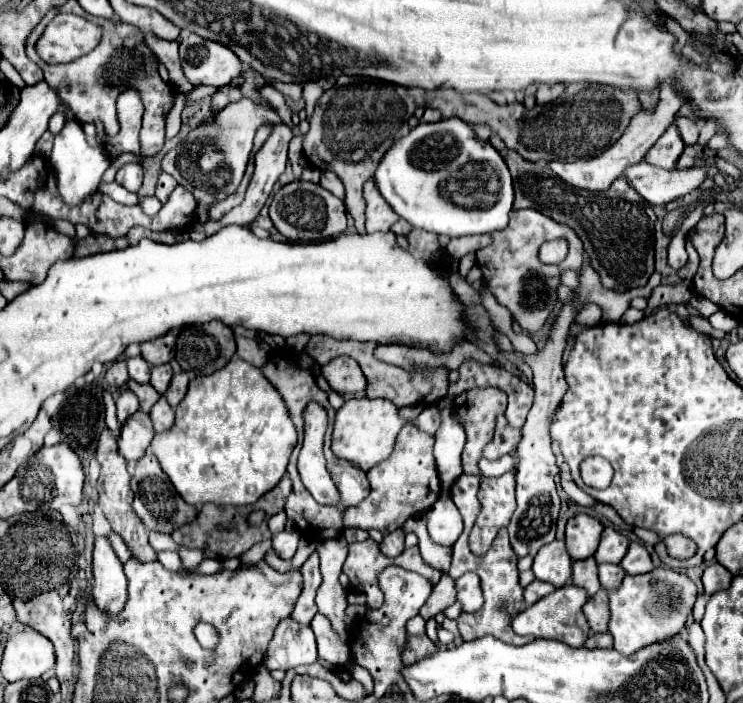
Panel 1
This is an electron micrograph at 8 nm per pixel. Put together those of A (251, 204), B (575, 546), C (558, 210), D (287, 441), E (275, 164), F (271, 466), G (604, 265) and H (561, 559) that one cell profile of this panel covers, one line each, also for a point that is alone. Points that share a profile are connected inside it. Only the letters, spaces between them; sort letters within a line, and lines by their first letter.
A E
B
C G
D F
H

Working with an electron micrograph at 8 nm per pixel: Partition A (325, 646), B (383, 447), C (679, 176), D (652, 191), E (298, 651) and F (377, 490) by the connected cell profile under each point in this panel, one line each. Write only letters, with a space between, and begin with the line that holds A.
A
B
C D
E
F

